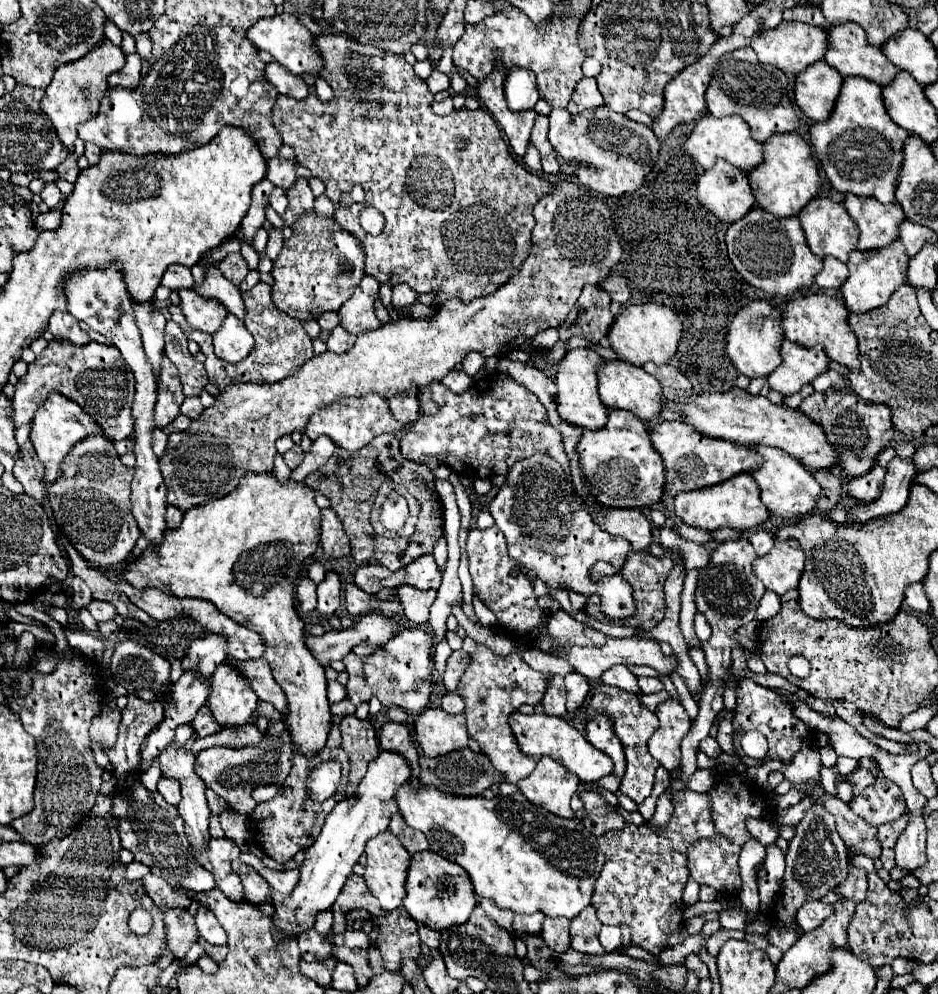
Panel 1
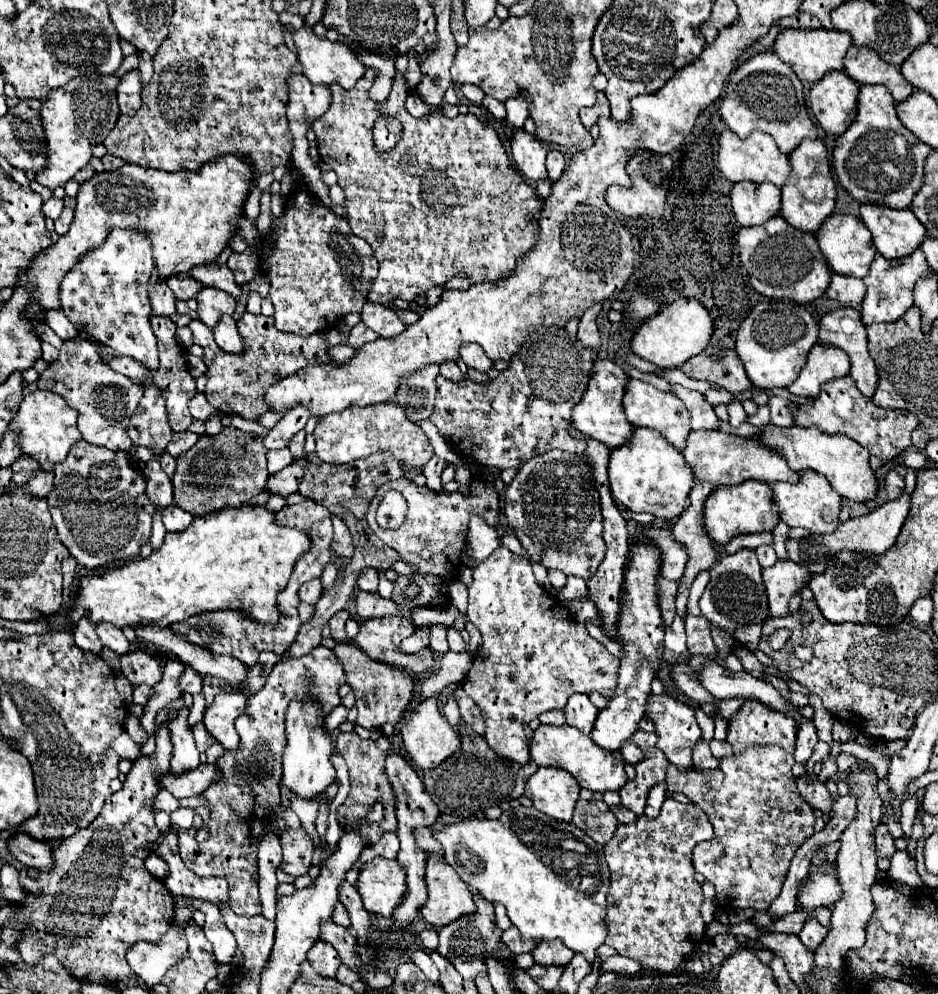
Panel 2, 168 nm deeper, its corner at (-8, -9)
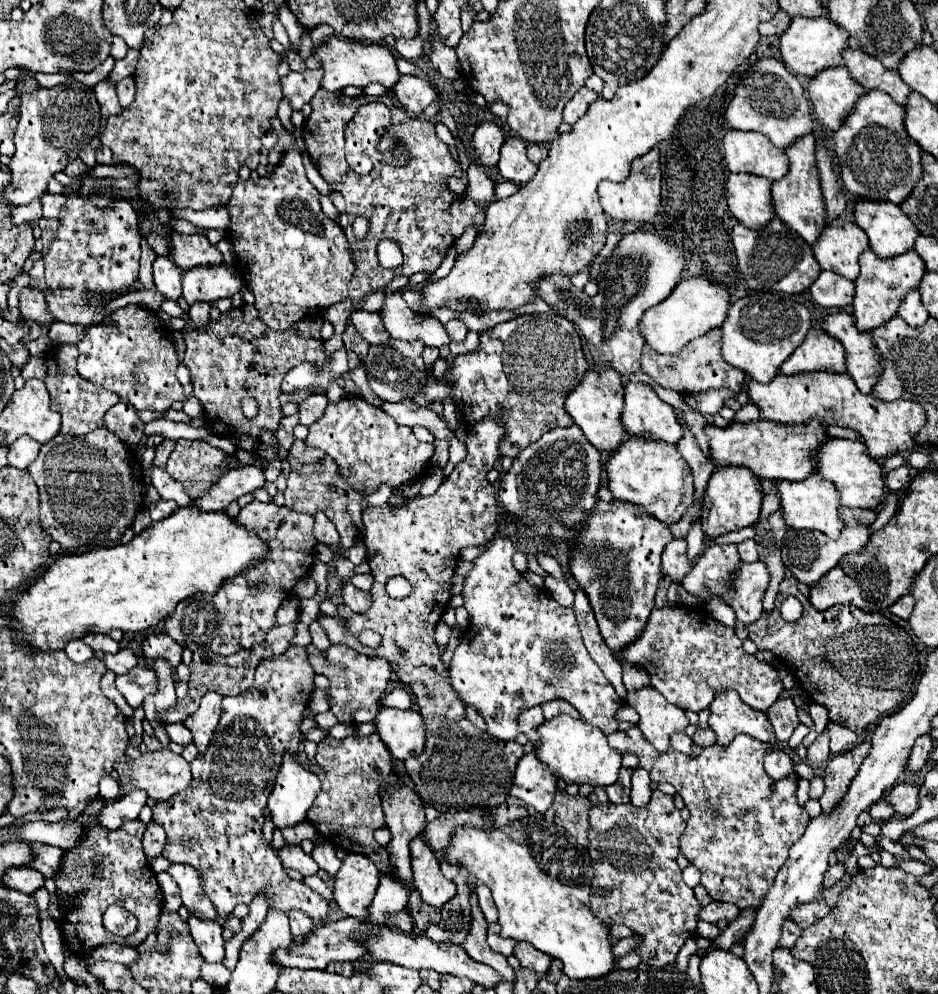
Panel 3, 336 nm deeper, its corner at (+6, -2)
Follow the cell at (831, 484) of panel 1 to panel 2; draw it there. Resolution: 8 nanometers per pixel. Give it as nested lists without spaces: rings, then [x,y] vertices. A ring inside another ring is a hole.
[[[850,499],[842,501],[842,511],[840,511],[840,521],[848,521],[852,517],[862,517],[864,513],[870,513],[866,503],[856,503]]]

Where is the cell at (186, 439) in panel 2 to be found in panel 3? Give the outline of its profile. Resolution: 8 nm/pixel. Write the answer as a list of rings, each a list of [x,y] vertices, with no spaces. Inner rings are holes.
[[[162,440],[162,444],[156,448],[156,458],[154,458],[154,464],[156,466],[164,466],[168,456],[172,454],[174,450],[174,440]]]

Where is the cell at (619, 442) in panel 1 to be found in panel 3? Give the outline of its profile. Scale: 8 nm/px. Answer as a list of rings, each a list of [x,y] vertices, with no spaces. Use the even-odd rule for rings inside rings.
[[[630,436],[624,444],[620,444],[620,450],[610,454],[604,464],[604,470],[614,500],[642,506],[648,514],[666,522],[666,526],[678,522],[680,514],[684,514],[684,510],[692,504],[692,472],[688,470],[684,458],[680,458],[676,444]]]

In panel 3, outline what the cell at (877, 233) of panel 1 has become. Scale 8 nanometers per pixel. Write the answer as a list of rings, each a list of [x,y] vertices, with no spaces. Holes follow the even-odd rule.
[[[858,200],[854,206],[856,224],[868,234],[870,248],[878,258],[892,258],[914,246],[918,230],[912,220],[892,202]]]

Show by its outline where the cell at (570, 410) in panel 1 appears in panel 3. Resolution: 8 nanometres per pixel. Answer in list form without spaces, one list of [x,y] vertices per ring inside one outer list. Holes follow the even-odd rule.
[[[592,368],[588,370],[588,374],[584,374],[582,382],[566,398],[564,410],[580,426],[588,442],[598,450],[614,452],[620,446],[620,442],[624,442],[630,436],[620,422],[620,410],[624,408],[622,394],[624,394],[622,378],[614,368]]]

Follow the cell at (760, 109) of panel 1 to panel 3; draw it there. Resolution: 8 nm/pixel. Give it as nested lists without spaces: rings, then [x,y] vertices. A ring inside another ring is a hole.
[[[772,56],[754,62],[738,78],[734,98],[730,100],[724,118],[734,130],[762,132],[774,146],[782,150],[788,148],[796,138],[812,132],[812,110],[810,102],[804,98],[804,88],[800,86],[798,78]]]

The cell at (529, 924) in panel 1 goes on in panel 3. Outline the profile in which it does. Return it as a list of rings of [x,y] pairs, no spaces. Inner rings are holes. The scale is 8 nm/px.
[[[494,922],[488,926],[488,944],[494,952],[500,952],[504,956],[510,956],[514,952],[514,946],[516,946],[516,940],[512,938],[502,938],[500,936],[500,924]]]

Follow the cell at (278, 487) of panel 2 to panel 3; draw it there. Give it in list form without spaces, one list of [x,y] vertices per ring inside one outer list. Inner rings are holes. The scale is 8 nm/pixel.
[[[238,466],[230,472],[226,472],[208,494],[200,496],[194,504],[200,504],[202,510],[226,510],[226,506],[232,500],[238,500],[240,496],[248,492],[256,492],[266,484],[264,470],[258,466]]]

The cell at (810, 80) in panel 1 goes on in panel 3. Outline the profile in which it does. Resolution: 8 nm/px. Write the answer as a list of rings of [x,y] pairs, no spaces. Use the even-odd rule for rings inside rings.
[[[846,66],[826,68],[818,72],[808,86],[808,96],[818,122],[830,130],[838,130],[850,114],[854,102],[866,90],[854,82]]]

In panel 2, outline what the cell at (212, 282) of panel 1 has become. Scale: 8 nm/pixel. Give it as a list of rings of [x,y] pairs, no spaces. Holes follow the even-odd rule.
[[[212,261],[210,265],[198,265],[198,267],[194,267],[190,273],[204,287],[216,287],[220,291],[230,293],[236,299],[240,297],[240,287],[236,285],[232,269],[228,269],[228,265],[220,265],[216,261]]]

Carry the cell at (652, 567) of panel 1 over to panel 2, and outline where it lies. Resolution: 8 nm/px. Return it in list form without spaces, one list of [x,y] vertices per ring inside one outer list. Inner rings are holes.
[[[660,577],[660,579],[658,579],[658,587],[660,587],[658,601],[660,601],[660,609],[662,609],[664,623],[666,623],[666,627],[668,627],[668,625],[672,625],[672,619],[674,619],[674,615],[676,615],[674,601],[676,601],[676,589],[678,589],[678,581],[670,581],[670,579]]]

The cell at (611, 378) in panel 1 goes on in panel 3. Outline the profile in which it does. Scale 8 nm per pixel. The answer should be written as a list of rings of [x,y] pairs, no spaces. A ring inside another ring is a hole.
[[[626,384],[622,424],[632,436],[664,440],[670,444],[676,444],[682,438],[682,424],[678,422],[674,408],[662,402],[648,384]]]

